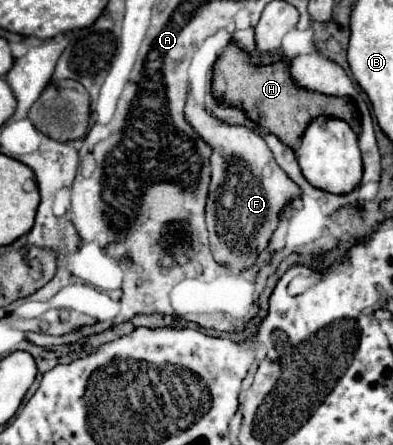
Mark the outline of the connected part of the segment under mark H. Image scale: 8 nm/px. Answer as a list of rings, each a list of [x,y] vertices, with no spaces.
[[[229,41],[225,51],[219,55],[215,63],[213,73],[213,93],[215,97],[221,97],[225,103],[245,109],[249,119],[259,123],[265,131],[277,135],[285,145],[297,147],[305,127],[311,123],[311,119],[319,115],[337,117],[351,125],[355,133],[361,131],[357,105],[349,97],[325,97],[323,93],[313,93],[307,89],[301,89],[295,85],[289,63],[277,61],[275,65],[253,65],[249,59],[249,53],[245,53],[235,41]]]

